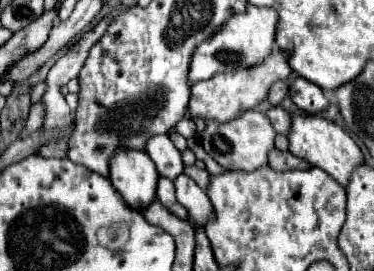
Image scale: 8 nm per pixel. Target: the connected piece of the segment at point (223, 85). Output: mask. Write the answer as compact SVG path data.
M275 50L261 66L257 66L253 70L239 70L235 74L215 74L209 80L197 82L197 84L193 84L193 90L191 90L191 102L189 102L191 118L193 120L203 118L205 122L211 118L217 122L231 122L233 118L241 116L245 110L251 110L259 102L263 102L269 94L269 88L277 80L289 78L289 74L291 74L291 70L289 70L285 54Z

